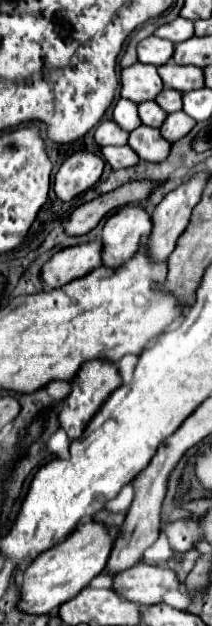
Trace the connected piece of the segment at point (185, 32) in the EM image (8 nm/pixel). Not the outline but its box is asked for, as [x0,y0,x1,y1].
[154,17,194,43]

